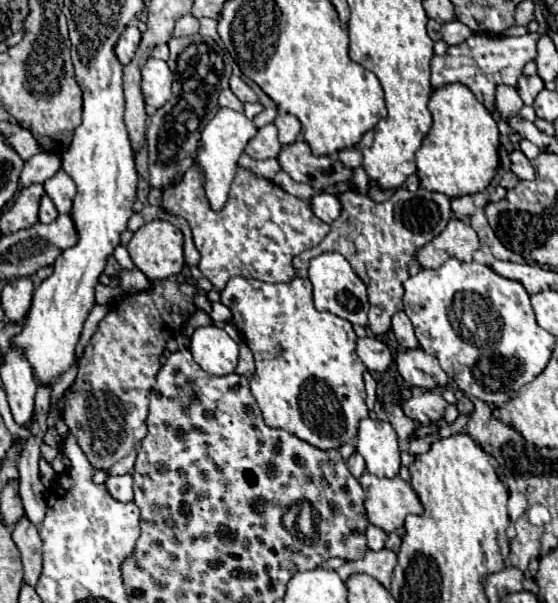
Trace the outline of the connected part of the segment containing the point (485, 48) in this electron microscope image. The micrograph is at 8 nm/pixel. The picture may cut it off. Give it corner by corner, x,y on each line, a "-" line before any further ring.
474,33
468,41
448,47
444,55
434,55
430,63
430,71
432,71
430,85
432,89
440,89
448,83
462,83
476,95
476,99
490,113
494,113
496,87
498,85
506,85
512,89
518,87
518,79
522,77
524,65
536,57
536,37
540,37
540,33
526,33
522,37
508,37
508,35
488,37

